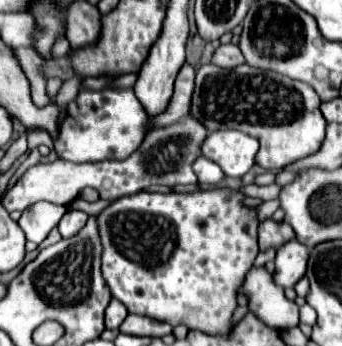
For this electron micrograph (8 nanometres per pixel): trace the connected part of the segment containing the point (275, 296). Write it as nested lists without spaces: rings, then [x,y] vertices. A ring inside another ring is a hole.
[[[251,268],[243,292],[249,294],[249,310],[267,326],[285,330],[299,324],[299,306],[285,298],[283,290],[273,284],[265,268]]]

